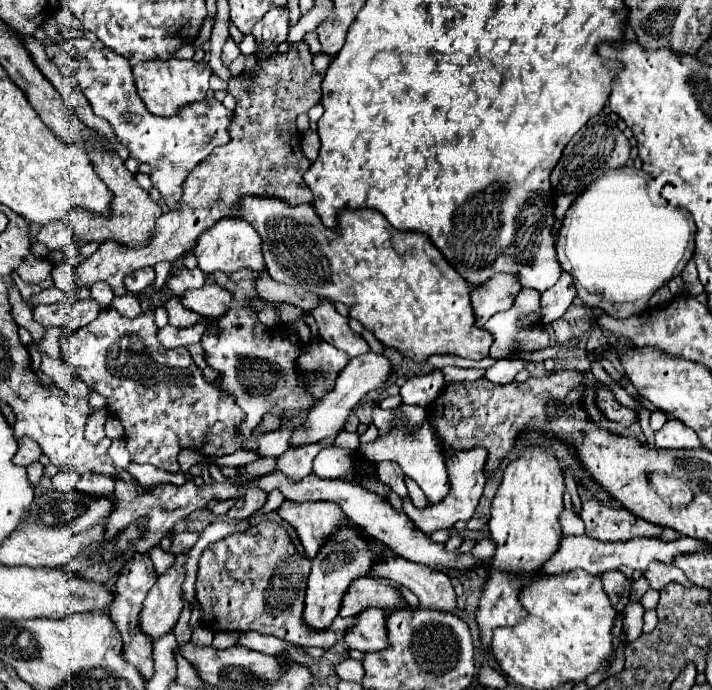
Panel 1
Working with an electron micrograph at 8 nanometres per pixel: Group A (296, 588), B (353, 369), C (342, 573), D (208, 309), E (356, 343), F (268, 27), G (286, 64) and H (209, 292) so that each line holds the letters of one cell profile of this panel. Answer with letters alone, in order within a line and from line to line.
A
B
C
D H
E
F
G

